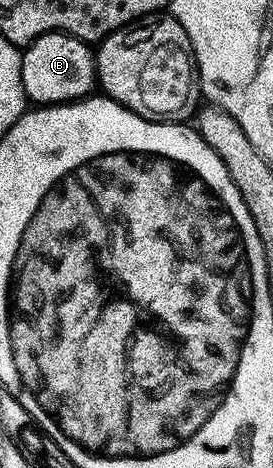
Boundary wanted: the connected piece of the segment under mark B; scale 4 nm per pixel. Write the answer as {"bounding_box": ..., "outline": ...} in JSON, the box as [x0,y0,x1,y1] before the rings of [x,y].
{"bounding_box":[22,31,96,105],"outline":[[[53,31],[22,51],[22,80],[26,98],[34,105],[57,105],[85,99],[96,87],[95,52],[81,39]]]}

